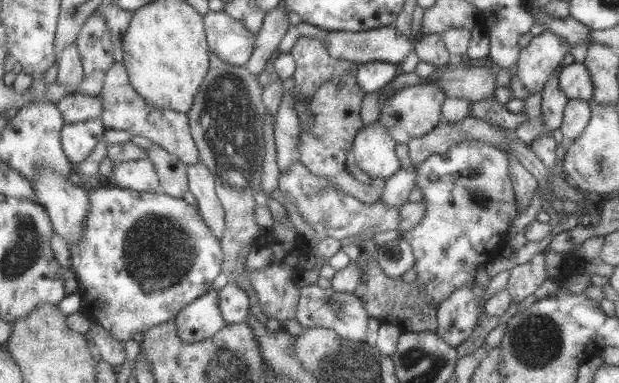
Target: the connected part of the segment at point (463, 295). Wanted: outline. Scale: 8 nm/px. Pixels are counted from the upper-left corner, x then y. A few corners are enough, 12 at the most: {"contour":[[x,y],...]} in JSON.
{"contour":[[470,283],[438,303],[436,333],[461,349],[477,325],[484,287]]}

